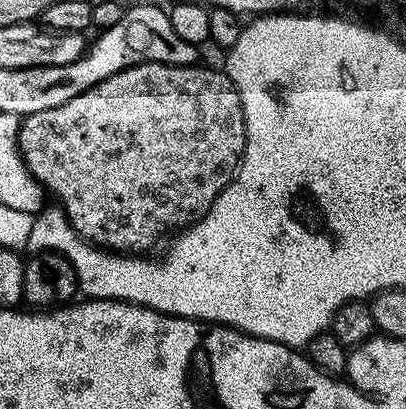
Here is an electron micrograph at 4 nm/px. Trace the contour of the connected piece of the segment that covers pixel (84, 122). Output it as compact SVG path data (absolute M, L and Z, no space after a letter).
M142 62L101 80L101 84L73 96L73 100L69 100L57 108L45 112L33 112L22 119L19 128L19 150L23 155L24 163L44 191L51 193L52 190L59 197L58 205L67 215L67 219L71 221L71 227L86 242L112 252L136 256L142 255L144 252L151 252L147 250L153 249L170 230L182 231L192 222L198 222L199 219L205 217L209 208L214 206L219 193L235 177L235 171L238 170L239 162L243 159L243 150L247 147L243 105L237 88L227 79L226 73L222 69L210 70L209 67L203 65L170 66L160 62Z

